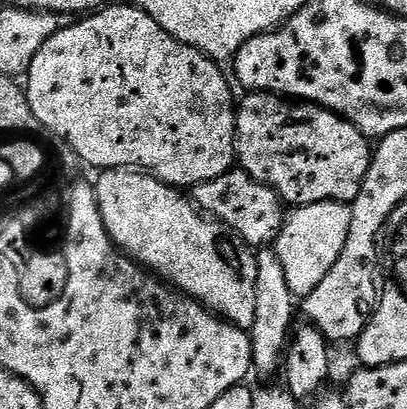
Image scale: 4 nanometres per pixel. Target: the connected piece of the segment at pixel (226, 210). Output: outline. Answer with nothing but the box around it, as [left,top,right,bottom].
[191,167,287,246]

